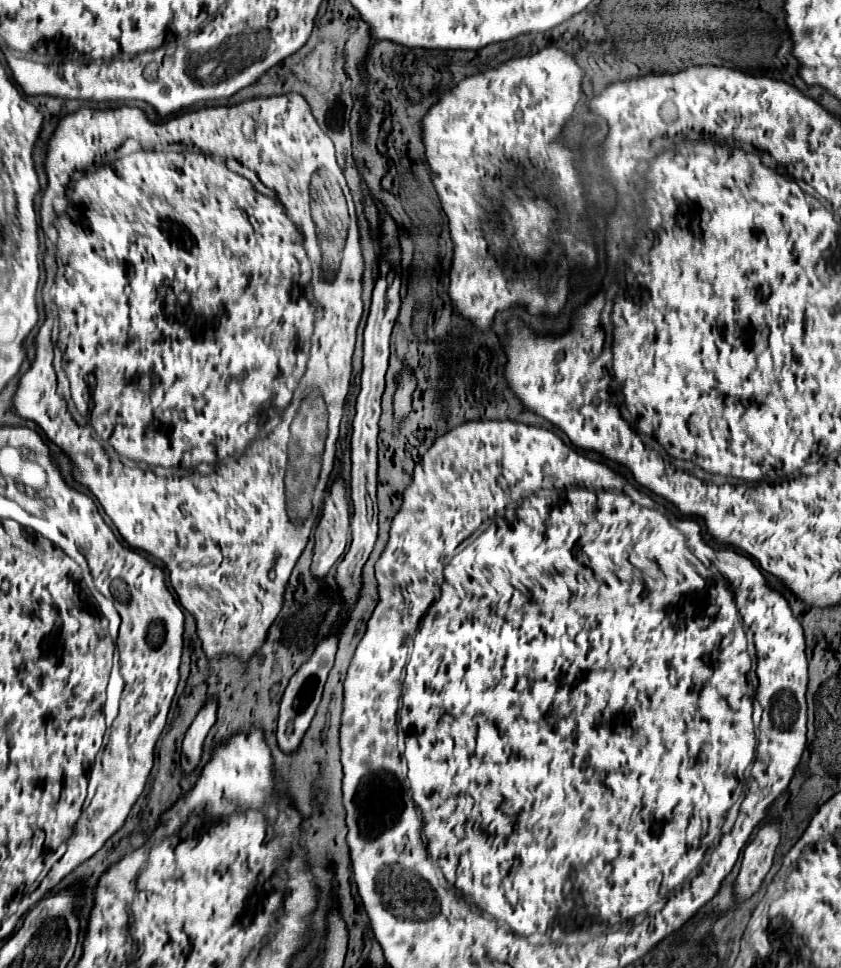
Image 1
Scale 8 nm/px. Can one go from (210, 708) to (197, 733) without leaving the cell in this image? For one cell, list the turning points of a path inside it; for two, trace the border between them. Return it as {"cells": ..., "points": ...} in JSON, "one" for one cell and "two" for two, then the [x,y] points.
{"cells":"one","points":[[208,721]]}

